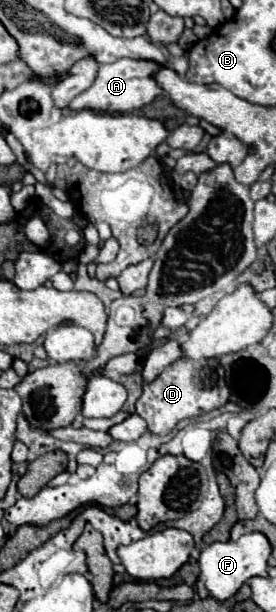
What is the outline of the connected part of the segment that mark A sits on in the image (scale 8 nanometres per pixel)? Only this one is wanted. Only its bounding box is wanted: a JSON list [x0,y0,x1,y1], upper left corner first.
[70,59,162,113]

